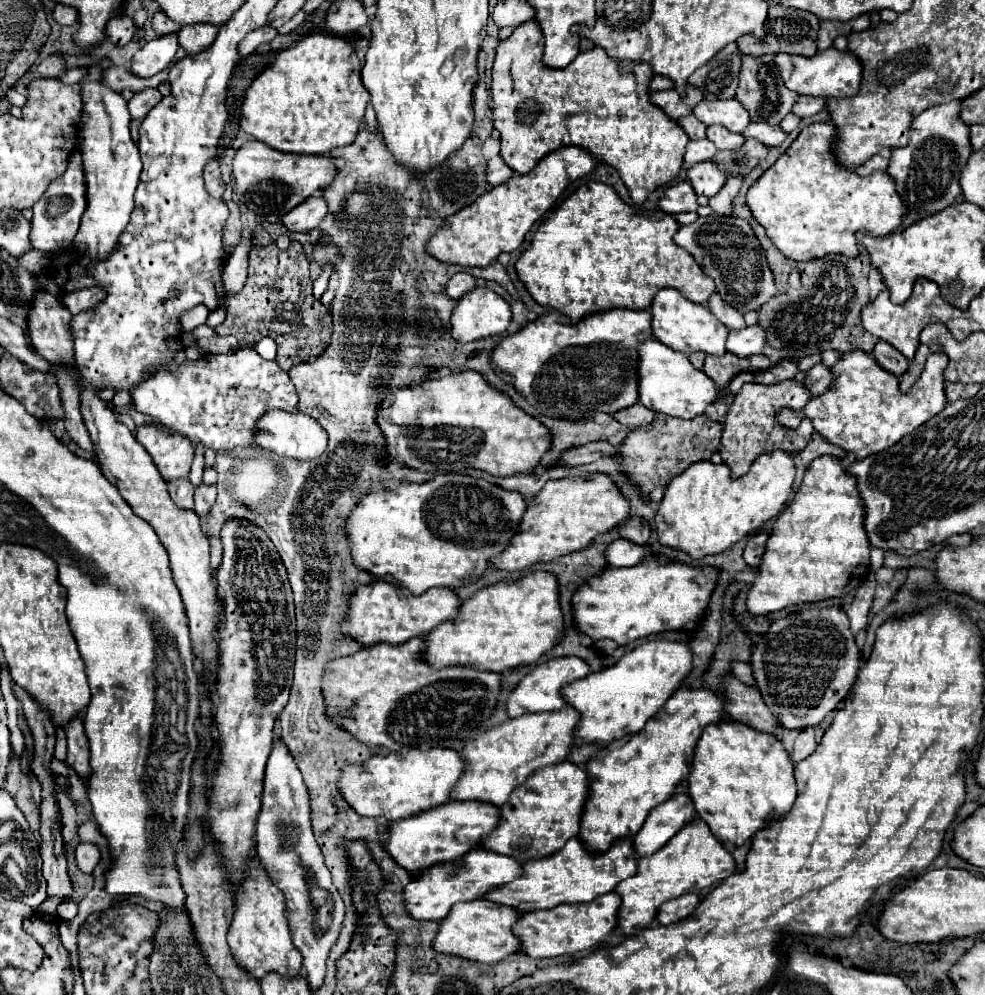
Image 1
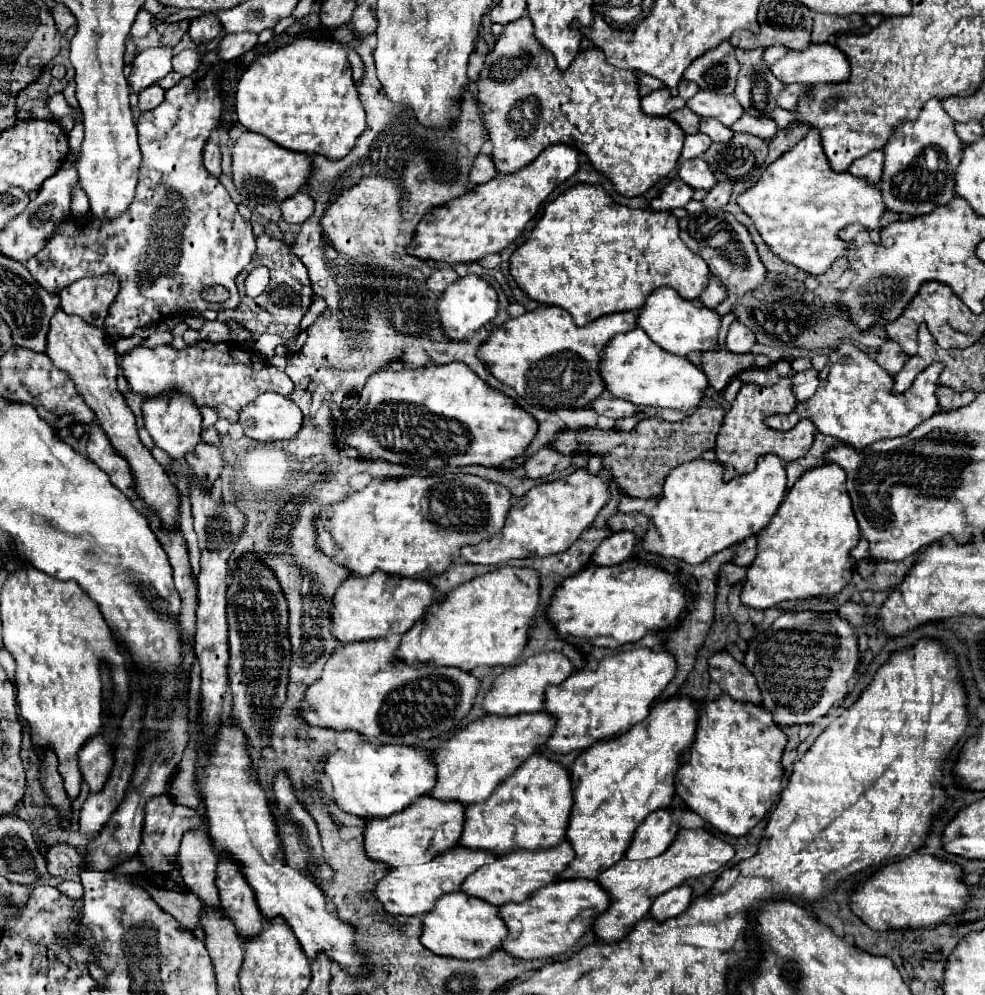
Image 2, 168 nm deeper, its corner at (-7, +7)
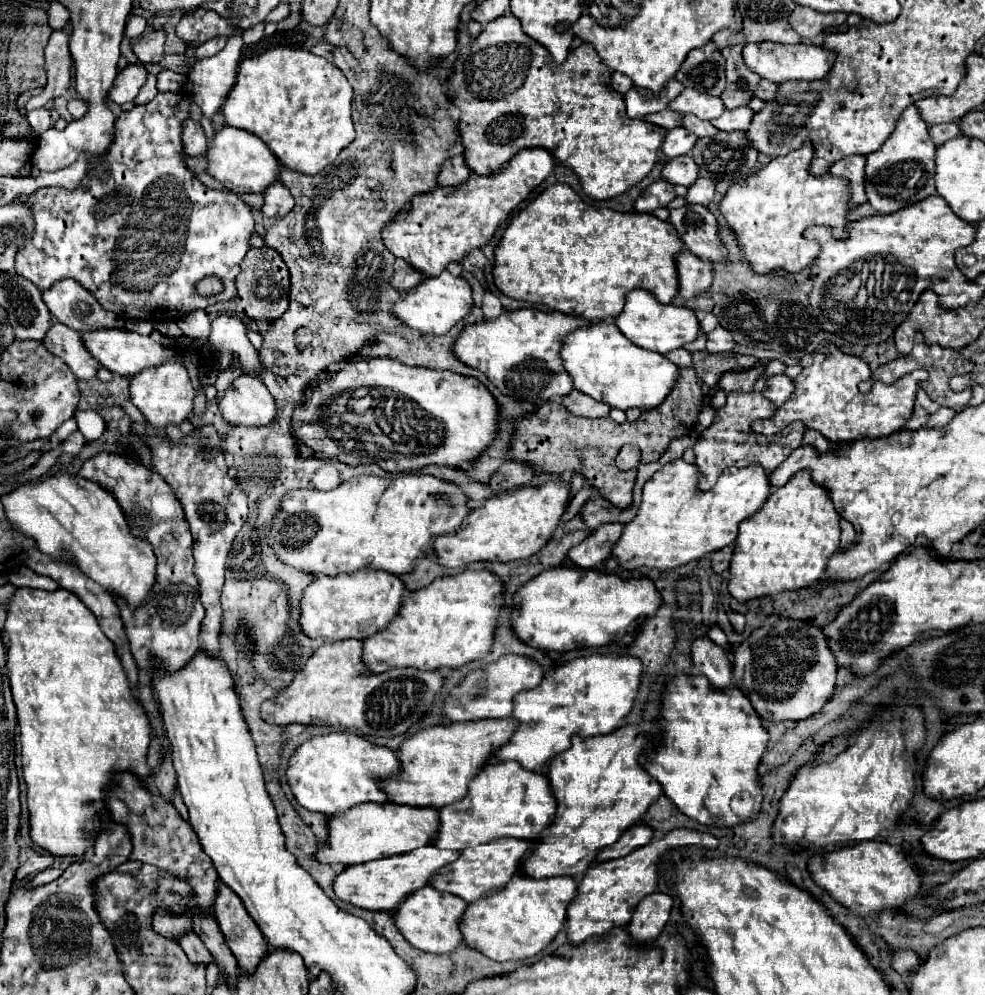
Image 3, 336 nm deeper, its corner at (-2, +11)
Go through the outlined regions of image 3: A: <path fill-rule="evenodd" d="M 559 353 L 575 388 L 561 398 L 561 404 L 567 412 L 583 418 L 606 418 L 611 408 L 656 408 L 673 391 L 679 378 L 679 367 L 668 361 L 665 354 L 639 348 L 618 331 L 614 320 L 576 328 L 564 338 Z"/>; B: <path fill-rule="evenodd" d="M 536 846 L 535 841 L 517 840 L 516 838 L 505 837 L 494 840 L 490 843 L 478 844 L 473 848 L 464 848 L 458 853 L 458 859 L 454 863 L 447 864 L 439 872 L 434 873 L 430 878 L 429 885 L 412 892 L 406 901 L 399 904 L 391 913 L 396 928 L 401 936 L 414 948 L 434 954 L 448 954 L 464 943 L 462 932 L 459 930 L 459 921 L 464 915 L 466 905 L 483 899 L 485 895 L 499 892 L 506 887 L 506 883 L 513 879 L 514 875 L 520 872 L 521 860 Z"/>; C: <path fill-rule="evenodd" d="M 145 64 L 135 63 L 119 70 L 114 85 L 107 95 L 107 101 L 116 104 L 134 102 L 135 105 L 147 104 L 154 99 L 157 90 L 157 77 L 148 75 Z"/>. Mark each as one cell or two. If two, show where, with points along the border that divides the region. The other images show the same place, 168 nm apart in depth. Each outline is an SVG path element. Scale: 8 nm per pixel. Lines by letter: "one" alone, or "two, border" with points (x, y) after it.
A: two, border (575, 390), (581, 391), (611, 407)
B: two, border (428, 885), (441, 891), (453, 893), (467, 903)
C: two, border (147, 74), (139, 88), (133, 101)

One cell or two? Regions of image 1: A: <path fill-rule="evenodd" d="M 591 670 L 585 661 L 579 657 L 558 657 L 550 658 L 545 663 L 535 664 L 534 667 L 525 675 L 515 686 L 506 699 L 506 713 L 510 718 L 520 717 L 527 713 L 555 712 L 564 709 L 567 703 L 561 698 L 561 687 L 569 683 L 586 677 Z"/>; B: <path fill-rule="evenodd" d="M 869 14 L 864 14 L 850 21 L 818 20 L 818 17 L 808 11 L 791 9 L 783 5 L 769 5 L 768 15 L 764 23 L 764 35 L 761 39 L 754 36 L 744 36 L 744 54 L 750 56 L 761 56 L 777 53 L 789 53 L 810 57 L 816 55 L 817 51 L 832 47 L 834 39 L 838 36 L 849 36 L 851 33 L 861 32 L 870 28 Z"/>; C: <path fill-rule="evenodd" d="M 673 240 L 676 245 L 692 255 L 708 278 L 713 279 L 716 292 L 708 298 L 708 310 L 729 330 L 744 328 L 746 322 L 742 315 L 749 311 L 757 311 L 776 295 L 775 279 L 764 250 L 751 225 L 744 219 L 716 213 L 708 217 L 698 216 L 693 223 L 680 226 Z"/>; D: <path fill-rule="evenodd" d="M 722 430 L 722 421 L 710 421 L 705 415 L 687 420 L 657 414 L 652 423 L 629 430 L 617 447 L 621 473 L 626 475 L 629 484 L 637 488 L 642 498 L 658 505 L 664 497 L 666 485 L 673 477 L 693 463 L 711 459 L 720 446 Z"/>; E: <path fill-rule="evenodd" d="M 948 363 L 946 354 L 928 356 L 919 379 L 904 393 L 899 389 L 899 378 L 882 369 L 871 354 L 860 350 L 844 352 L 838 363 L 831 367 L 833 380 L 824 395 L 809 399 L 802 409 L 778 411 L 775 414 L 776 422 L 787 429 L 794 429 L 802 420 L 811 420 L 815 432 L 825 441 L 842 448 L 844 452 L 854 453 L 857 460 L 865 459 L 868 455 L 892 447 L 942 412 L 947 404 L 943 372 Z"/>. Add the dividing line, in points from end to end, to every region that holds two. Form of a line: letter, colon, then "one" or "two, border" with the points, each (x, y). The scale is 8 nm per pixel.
A: one
B: two, border (820, 20), (815, 41), (817, 50)
C: two, border (716, 292), (724, 301), (742, 314)
D: one
E: one

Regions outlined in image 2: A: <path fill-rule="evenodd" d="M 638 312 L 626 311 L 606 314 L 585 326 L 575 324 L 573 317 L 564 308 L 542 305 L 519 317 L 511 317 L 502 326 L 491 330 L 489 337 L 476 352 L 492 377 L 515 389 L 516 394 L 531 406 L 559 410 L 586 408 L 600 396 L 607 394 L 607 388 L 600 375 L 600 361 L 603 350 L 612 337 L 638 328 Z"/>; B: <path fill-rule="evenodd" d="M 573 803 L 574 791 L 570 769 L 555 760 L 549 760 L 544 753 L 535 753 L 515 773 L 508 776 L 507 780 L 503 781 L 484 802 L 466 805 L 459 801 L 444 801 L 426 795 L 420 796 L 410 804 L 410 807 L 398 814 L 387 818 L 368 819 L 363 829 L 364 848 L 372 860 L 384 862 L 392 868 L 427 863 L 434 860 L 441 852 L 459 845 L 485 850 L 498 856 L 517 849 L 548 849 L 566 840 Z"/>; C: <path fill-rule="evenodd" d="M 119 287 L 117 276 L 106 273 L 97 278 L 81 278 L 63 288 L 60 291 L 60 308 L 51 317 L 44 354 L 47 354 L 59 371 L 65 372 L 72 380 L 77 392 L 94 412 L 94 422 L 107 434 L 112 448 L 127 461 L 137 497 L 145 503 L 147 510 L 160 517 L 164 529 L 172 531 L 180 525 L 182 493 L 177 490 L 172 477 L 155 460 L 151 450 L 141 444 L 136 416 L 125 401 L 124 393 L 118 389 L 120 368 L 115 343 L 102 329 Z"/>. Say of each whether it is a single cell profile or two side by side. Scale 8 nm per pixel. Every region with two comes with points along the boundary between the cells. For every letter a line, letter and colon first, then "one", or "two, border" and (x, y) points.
A: one
B: two, border (466, 805), (462, 833), (459, 838), (460, 844)
C: two, border (60, 308), (67, 313), (80, 315), (91, 325), (101, 328)

